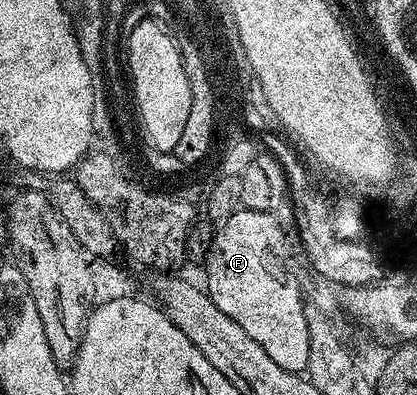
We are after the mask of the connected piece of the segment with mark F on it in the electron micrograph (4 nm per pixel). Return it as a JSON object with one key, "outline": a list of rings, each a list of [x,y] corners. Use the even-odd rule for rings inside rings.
{"outline":[[[239,208],[222,225],[222,230],[213,234],[208,252],[205,254],[206,294],[228,315],[244,327],[244,332],[269,355],[279,367],[289,373],[305,374],[308,367],[308,319],[306,318],[307,302],[304,300],[302,287],[297,276],[290,274],[286,264],[290,261],[290,245],[286,242],[286,229],[277,221],[274,213],[261,213],[246,208]]]}

